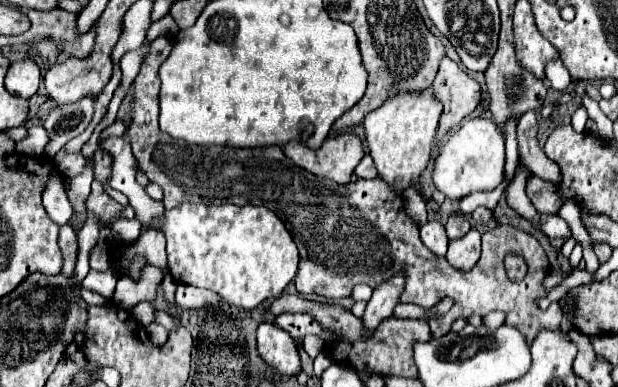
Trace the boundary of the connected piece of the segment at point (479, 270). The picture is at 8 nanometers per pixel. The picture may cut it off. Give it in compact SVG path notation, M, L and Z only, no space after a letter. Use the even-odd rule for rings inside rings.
M158 38L150 46L150 54L146 56L140 74L134 80L134 90L136 90L136 100L134 108L130 114L130 126L128 126L128 138L134 150L134 156L138 160L140 170L148 176L150 182L156 182L164 190L164 208L176 208L182 202L204 202L204 204L236 204L236 206L246 206L246 204L256 204L256 206L266 206L268 210L276 212L284 224L288 224L290 234L294 236L294 242L298 244L300 250L300 268L296 274L296 290L300 294L318 294L326 296L332 300L350 296L352 288L360 282L378 288L384 280L392 278L394 274L404 274L406 286L404 292L400 294L400 302L410 302L418 304L426 310L434 308L442 298L452 298L454 306L450 308L448 314L444 316L430 316L428 324L432 330L432 336L444 336L450 332L452 322L458 318L468 318L470 314L484 316L488 312L500 310L506 314L506 324L518 328L528 344L534 340L540 328L548 330L560 330L560 318L562 310L556 304L550 304L546 312L542 312L536 306L536 300L544 296L542 280L548 274L548 258L540 246L540 242L532 236L526 234L514 226L496 226L482 234L482 251L478 264L470 272L462 272L456 268L450 268L450 264L444 258L434 256L420 240L418 234L418 224L406 214L404 210L404 200L400 192L394 192L386 182L380 178L376 180L358 180L350 182L348 186L340 186L332 180L312 176L310 172L304 172L302 168L296 168L292 160L284 156L280 146L262 146L262 148L230 148L230 146L188 146L184 140L172 140L164 132L158 132L158 90L160 90L160 78L158 78L158 68L160 64L168 58L172 50L172 40L170 38ZM508 252L520 252L526 256L528 262L528 274L522 282L512 282L506 276L504 270L504 256Z

